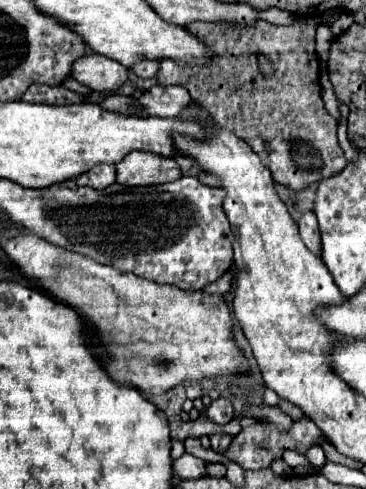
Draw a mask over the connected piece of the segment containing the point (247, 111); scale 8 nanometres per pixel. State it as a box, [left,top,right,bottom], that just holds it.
[157,20,347,190]

